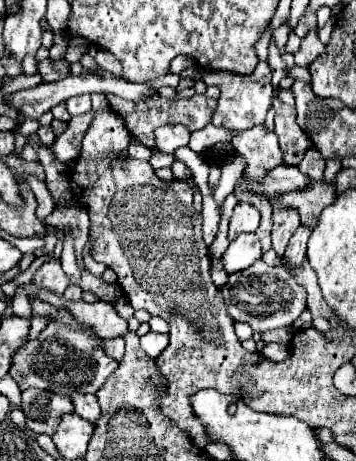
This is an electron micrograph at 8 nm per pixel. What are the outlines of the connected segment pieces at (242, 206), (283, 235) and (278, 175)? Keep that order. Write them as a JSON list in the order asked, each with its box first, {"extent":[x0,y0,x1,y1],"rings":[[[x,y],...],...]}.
[{"extent":[228,203,260,241],"rings":[[[238,203],[230,217],[228,241],[236,239],[241,233],[255,232],[260,223],[260,213],[250,203]]]},{"extent":[272,207,300,257],"rings":[[[274,207],[274,225],[272,225],[272,249],[278,253],[278,257],[284,255],[286,245],[290,237],[300,227],[300,217],[296,209],[282,209]]]},{"extent":[248,165,310,195],"rings":[[[280,165],[276,169],[272,169],[262,181],[248,181],[248,191],[276,195],[276,193],[288,193],[288,191],[302,189],[308,183],[310,183],[310,179],[304,173],[300,173],[298,167]]]}]

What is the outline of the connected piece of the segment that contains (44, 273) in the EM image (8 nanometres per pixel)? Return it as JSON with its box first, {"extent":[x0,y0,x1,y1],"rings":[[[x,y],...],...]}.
{"extent":[32,259,70,295],"rings":[[[50,259],[50,261],[46,261],[46,263],[34,273],[32,283],[38,285],[38,287],[52,289],[52,291],[56,291],[58,295],[62,295],[64,289],[70,285],[70,277],[62,271],[62,265],[60,265],[58,259]]]}

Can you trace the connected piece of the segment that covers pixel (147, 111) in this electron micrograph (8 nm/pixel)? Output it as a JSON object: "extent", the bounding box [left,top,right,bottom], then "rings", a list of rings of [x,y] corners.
{"extent":[106,95,216,149],"rings":[[[106,95],[108,103],[110,103],[110,109],[118,115],[122,115],[124,119],[124,125],[126,129],[130,131],[130,141],[132,143],[140,143],[148,149],[154,149],[154,141],[156,141],[156,135],[154,135],[154,129],[156,127],[162,127],[162,125],[184,125],[188,127],[190,133],[206,127],[212,119],[212,113],[216,109],[216,99],[210,99],[206,95],[194,95],[192,99],[166,99],[166,97],[160,97],[160,95],[154,95],[152,99],[140,99],[140,103],[136,101],[126,101],[126,99],[120,99],[116,95]]]}

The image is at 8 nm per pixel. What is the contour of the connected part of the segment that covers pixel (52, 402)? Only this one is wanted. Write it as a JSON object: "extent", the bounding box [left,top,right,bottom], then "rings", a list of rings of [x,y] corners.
{"extent":[20,389,72,435],"rings":[[[26,389],[22,391],[22,405],[20,409],[26,415],[26,425],[36,435],[50,435],[52,429],[60,423],[64,413],[72,413],[72,401],[66,395],[56,395],[52,391],[40,389]]]}

